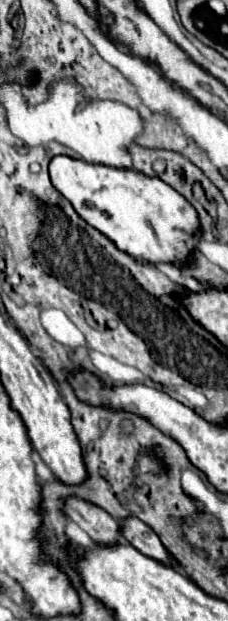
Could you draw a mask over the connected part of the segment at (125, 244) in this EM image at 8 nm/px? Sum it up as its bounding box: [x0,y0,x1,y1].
[49,155,201,265]

